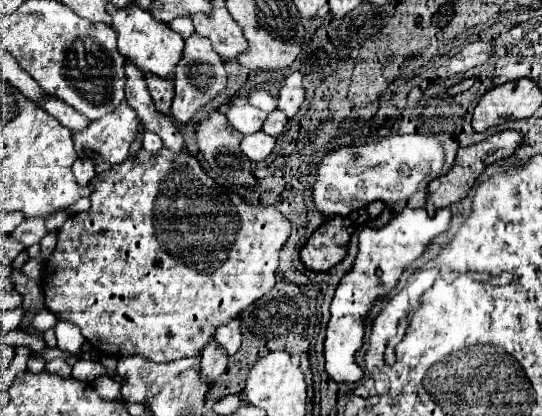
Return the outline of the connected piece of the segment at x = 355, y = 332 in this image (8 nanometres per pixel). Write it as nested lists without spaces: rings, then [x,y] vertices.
[[[404,209],[400,215],[396,215],[386,227],[382,229],[362,229],[360,233],[360,251],[354,263],[354,269],[350,273],[344,275],[340,287],[336,289],[334,301],[332,301],[332,317],[328,323],[328,331],[326,331],[326,341],[324,341],[324,357],[326,357],[326,371],[328,375],[336,381],[336,383],[358,383],[364,379],[364,371],[360,369],[360,365],[356,363],[356,351],[362,347],[364,343],[364,319],[370,313],[372,305],[378,299],[384,299],[396,285],[400,275],[430,247],[430,243],[444,231],[448,231],[450,227],[450,219],[452,213],[448,209],[438,209],[434,215],[428,215],[426,209]]]

